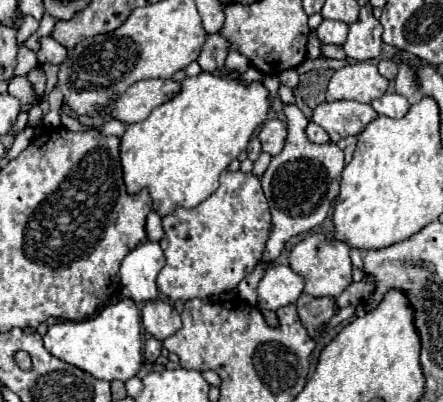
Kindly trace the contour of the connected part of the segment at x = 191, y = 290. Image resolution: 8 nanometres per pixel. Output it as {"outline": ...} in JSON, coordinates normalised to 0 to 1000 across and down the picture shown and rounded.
{"outline":[[[506,423],[497,433],[497,468],[474,493],[433,522],[397,517],[393,532],[366,542],[366,562],[370,592],[361,597],[361,612],[375,657],[361,672],[352,706],[384,746],[420,751],[528,721],[587,652],[614,577],[614,537],[582,438],[569,428]]]}

